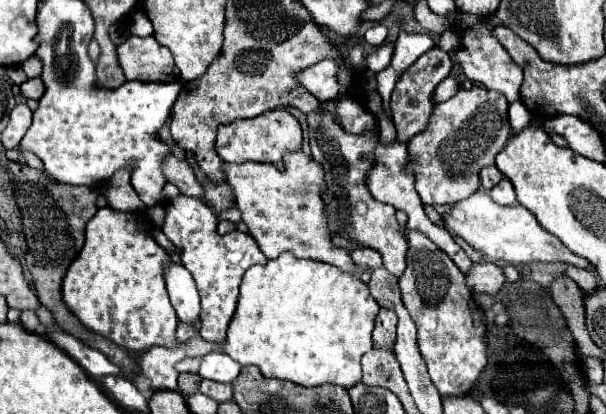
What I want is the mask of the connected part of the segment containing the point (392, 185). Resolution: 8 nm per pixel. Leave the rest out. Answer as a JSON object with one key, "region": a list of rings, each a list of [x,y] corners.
{"region":[[[378,138],[378,146],[374,148],[374,164],[372,164],[372,168],[370,168],[370,172],[368,172],[368,178],[366,178],[368,190],[370,190],[370,194],[372,194],[374,200],[392,204],[396,210],[406,212],[406,214],[408,214],[408,230],[416,230],[416,232],[426,234],[426,236],[428,236],[440,250],[444,250],[444,252],[456,262],[456,266],[466,274],[466,272],[470,270],[470,266],[472,266],[472,264],[470,264],[472,260],[470,260],[468,254],[452,240],[452,236],[450,236],[444,228],[432,224],[430,218],[426,216],[424,204],[422,204],[418,192],[414,190],[414,174],[410,174],[410,172],[406,170],[406,166],[408,166],[410,162],[412,162],[412,158],[410,158],[410,152],[408,152],[408,144],[398,142],[398,140],[392,142],[392,144],[382,144],[380,138]]]}

